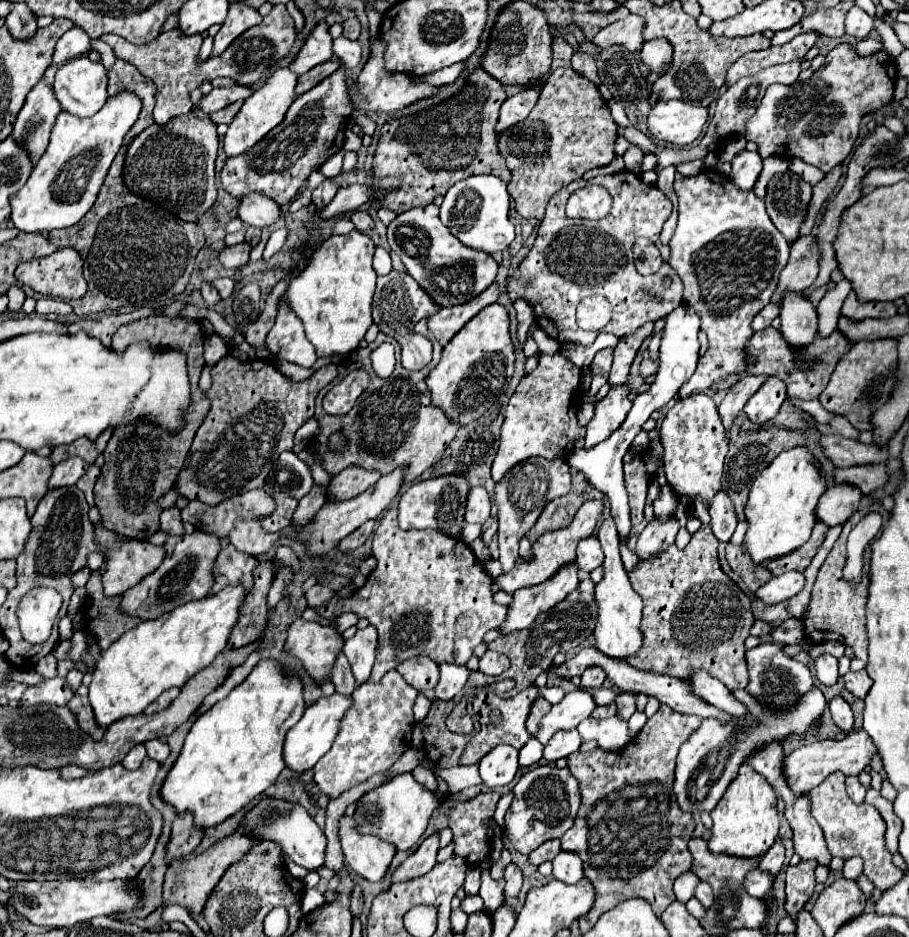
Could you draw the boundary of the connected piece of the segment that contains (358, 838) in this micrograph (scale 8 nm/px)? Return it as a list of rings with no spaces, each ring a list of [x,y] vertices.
[[[351,816],[341,818],[339,838],[345,854],[345,864],[369,882],[381,882],[397,848],[377,836],[359,834]]]

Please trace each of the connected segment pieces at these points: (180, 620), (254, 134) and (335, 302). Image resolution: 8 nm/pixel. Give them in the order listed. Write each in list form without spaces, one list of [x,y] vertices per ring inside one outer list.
[[[241,584],[227,586],[213,596],[205,596],[201,600],[177,606],[155,620],[143,620],[141,624],[125,632],[115,644],[111,644],[111,648],[103,650],[99,662],[95,664],[93,682],[89,686],[89,700],[91,700],[97,722],[103,728],[107,728],[119,718],[141,714],[151,702],[155,702],[161,696],[161,692],[173,686],[179,686],[179,688],[185,686],[185,682],[193,678],[195,672],[201,672],[203,668],[207,668],[217,658],[217,654],[221,654],[229,646],[229,636],[239,622],[241,606],[245,598],[247,598],[247,590]]]
[[[281,68],[267,80],[267,84],[263,88],[255,90],[245,100],[245,104],[241,106],[235,120],[229,124],[229,130],[223,140],[223,150],[225,150],[227,158],[235,158],[239,154],[245,154],[249,148],[253,148],[269,130],[273,130],[285,118],[287,108],[295,100],[295,84],[297,84],[297,76],[289,68]]]
[[[357,230],[333,234],[327,238],[287,288],[287,298],[305,326],[307,340],[315,346],[317,356],[349,354],[359,346],[371,320],[371,300],[377,274],[373,270],[375,244],[367,234]]]

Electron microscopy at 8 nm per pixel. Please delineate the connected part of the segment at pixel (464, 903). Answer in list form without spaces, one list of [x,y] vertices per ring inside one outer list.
[[[465,894],[465,898],[461,900],[461,908],[463,908],[467,914],[479,912],[479,910],[483,910],[483,900],[481,900],[481,896],[479,896],[479,894],[475,894],[475,896]]]

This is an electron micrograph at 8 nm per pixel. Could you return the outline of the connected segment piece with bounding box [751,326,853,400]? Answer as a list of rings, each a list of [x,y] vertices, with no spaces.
[[[773,326],[759,330],[751,336],[751,356],[755,356],[755,366],[751,366],[753,374],[765,374],[765,376],[777,376],[787,384],[787,396],[799,398],[799,400],[815,400],[825,390],[837,362],[841,356],[847,354],[851,348],[851,340],[837,328],[831,336],[819,336],[815,334],[815,342],[803,348],[793,348],[785,342],[783,334],[775,330]]]

